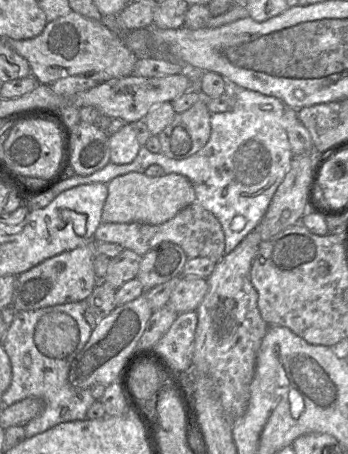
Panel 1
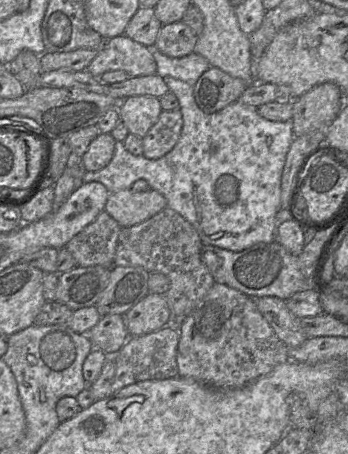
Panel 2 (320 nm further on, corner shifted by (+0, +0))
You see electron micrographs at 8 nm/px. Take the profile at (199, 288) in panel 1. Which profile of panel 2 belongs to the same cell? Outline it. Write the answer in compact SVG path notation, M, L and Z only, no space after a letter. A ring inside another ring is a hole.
M149 293L123 318L130 336L140 336L170 325L170 309L164 294Z

